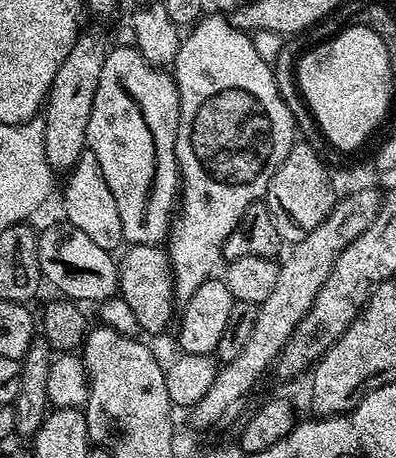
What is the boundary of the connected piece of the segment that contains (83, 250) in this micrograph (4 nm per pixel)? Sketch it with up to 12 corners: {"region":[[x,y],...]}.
{"region":[[61,222],[39,233],[43,279],[69,301],[117,295],[118,260]]}

